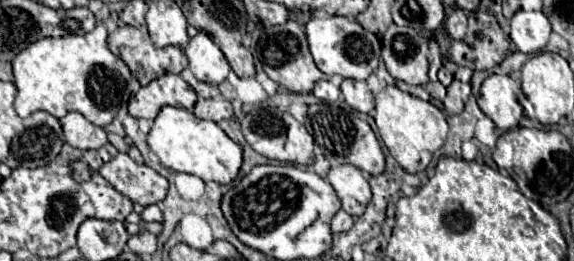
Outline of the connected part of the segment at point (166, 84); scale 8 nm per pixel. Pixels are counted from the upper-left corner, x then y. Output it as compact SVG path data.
M164 75L142 87L128 103L128 113L136 119L154 119L164 105L192 109L196 103L194 89L180 75Z

